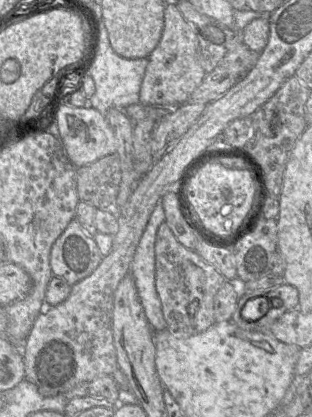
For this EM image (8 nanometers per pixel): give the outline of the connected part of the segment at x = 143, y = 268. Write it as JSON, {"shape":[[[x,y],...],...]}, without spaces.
{"shape":[[[159,202],[151,213],[130,265],[131,274],[146,318],[154,332],[167,328],[160,298],[155,287],[155,241],[165,212]]]}

